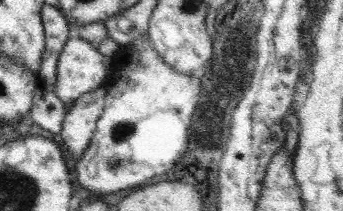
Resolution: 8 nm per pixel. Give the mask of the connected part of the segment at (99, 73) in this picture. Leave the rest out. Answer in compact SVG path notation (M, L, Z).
M68 38L58 54L54 93L64 104L74 103L82 94L102 86L111 63L112 58L100 53L89 41Z

